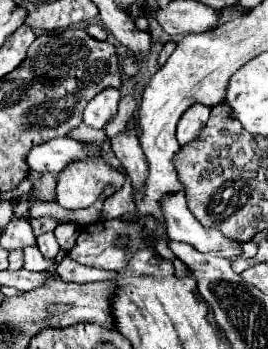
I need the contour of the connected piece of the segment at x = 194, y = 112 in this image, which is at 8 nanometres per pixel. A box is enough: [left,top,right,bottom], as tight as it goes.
[176,105,210,147]

